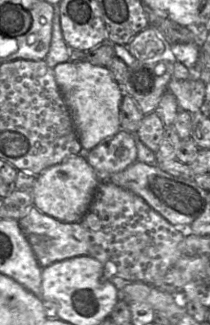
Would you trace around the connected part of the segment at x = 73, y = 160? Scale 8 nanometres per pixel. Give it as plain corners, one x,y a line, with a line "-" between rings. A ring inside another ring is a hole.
82,155
71,156
36,177
32,188
33,206
62,222
79,222
88,211
100,181

